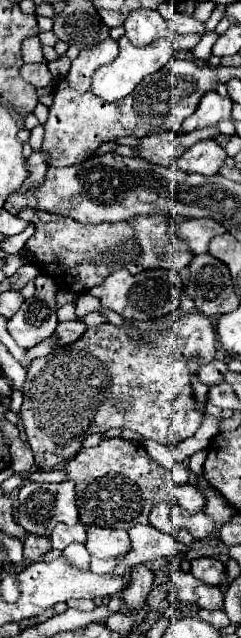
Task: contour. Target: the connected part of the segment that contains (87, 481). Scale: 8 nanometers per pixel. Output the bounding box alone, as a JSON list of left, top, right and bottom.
[66,438,174,530]

